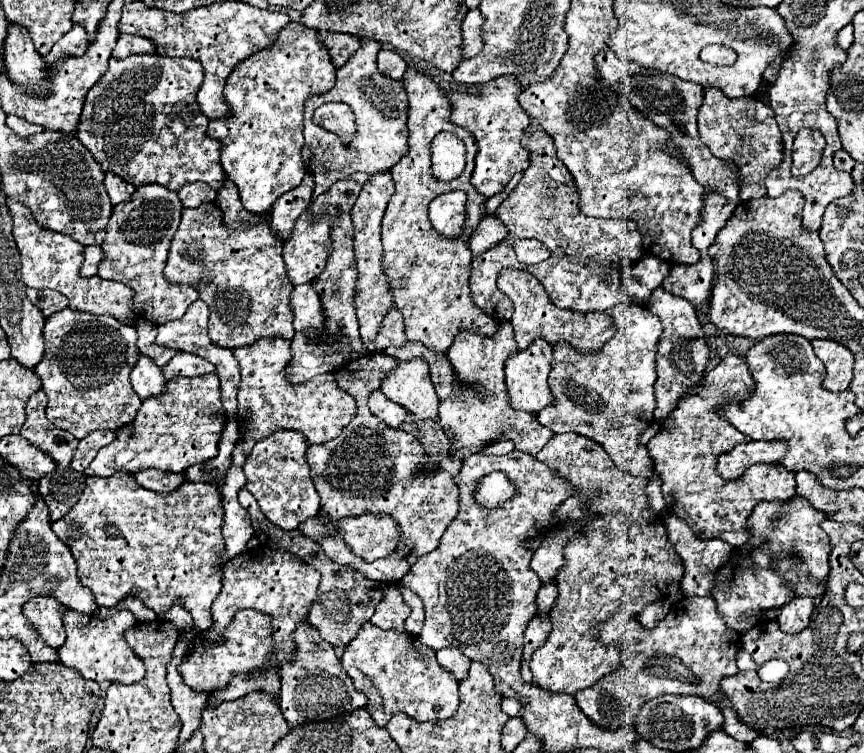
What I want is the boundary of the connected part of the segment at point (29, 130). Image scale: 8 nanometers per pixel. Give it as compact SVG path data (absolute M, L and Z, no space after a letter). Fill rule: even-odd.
M7 116L7 126L17 134L17 136L31 136L31 134L37 134L37 132L41 132L43 128L39 128L37 124L31 124L31 122L27 122L27 120L23 120L23 118L19 118L19 116Z

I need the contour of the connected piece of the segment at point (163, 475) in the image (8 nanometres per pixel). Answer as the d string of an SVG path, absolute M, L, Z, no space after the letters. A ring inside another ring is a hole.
M141 470L141 472L135 472L133 476L141 488L155 490L155 492L171 492L181 482L185 482L181 474L171 474L163 470Z

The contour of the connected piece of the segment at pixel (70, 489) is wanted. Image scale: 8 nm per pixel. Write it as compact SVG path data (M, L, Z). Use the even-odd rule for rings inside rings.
M57 468L41 480L41 496L49 506L51 520L63 518L77 502L85 486L85 476L73 468Z

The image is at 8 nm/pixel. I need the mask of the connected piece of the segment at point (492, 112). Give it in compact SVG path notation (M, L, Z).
M499 76L491 82L485 82L479 86L477 92L453 92L443 90L445 96L451 102L451 122L471 132L477 140L477 156L475 156L475 170L471 176L471 184L483 194L493 196L495 192L501 192L511 180L515 172L523 172L529 166L529 150L523 148L521 138L531 122L529 114L519 104L519 94L523 92L523 86L515 76Z

